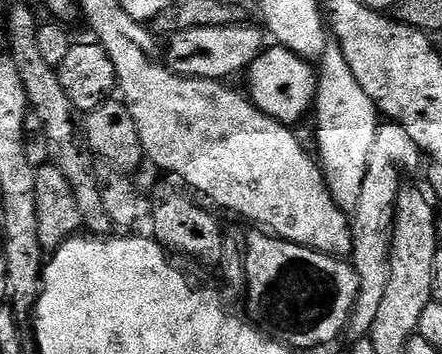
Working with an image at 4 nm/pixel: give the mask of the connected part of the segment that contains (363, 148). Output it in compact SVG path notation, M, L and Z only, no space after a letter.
M336 41L330 42L319 60L316 115L317 149L321 153L319 166L325 172L325 184L333 194L333 200L351 213L359 205L363 177L367 177L371 149L375 149L379 112L363 85L355 81L355 73L351 73L351 65L347 65L347 57L343 57L343 49Z

